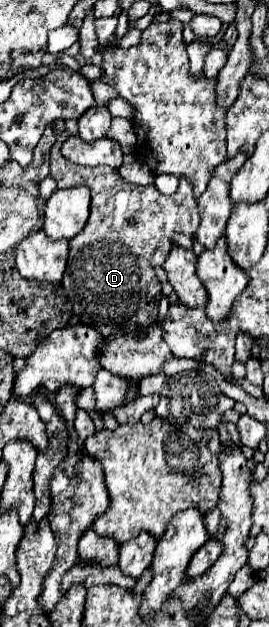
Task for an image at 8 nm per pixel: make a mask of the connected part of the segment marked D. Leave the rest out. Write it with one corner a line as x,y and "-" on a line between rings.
61,133
51,147
51,177
57,181
59,187
77,187
85,185
91,189
91,213
87,221
87,229
69,241
69,261
63,275
63,289
67,299
73,303
73,315
81,319
81,323
91,325
101,335
113,339
117,333
133,335
137,329
143,331
153,325
157,317
157,305
161,299
161,283
155,277
155,253
161,251
161,257
167,257
169,249
175,247
171,239
175,233
193,235
199,225
197,201
193,197
193,185
185,177
179,179
179,187
173,195
163,195
157,191
155,185
135,185
127,183
117,169
107,169
107,165
97,165
95,169
85,165
75,165
61,157
61,143
67,139
67,133

